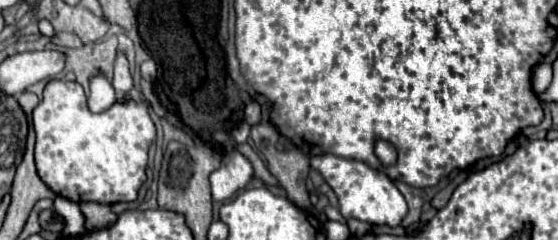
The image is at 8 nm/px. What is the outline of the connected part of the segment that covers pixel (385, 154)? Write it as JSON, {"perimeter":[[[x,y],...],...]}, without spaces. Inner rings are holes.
{"perimeter":[[[379,140],[375,144],[375,154],[383,166],[393,166],[397,162],[397,151],[389,142]]]}

